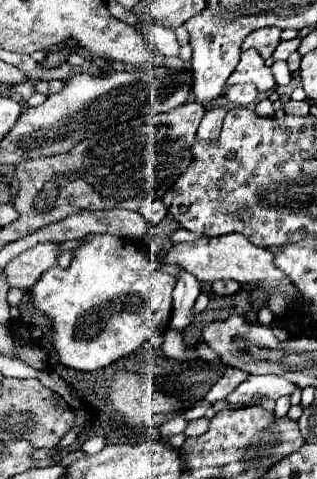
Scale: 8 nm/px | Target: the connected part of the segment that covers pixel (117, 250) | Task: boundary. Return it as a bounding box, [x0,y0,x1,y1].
[32,234,176,370]

